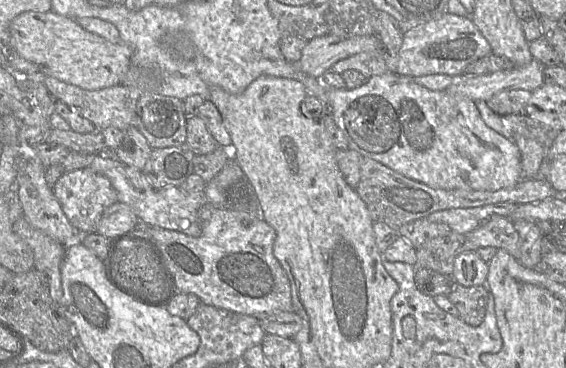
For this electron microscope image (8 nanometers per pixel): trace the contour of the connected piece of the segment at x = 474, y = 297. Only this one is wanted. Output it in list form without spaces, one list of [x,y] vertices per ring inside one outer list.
[[[455,284],[448,295],[456,307],[459,318],[471,326],[480,325],[485,317],[489,291],[483,286],[464,287]]]

